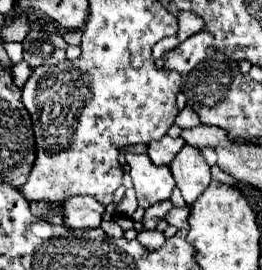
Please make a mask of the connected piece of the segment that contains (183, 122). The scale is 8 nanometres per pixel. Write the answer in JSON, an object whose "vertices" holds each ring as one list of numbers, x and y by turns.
{"vertices":[[184,107,180,113,178,113,178,117,176,117,176,121,174,121,180,129,186,129,186,127,194,127,194,125,198,125,200,121,198,121,198,115,190,109,190,107]]}

